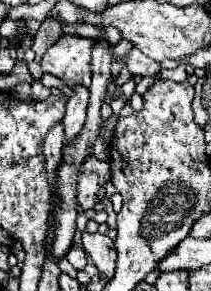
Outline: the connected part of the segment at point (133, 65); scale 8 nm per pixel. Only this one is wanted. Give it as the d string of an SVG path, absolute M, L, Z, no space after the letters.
M133 50L127 60L125 60L125 66L127 70L133 74L133 76L153 76L159 72L159 64L157 62L151 62L147 56L143 56L139 50Z

